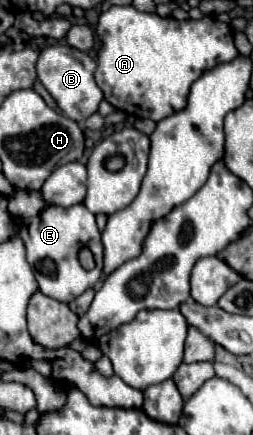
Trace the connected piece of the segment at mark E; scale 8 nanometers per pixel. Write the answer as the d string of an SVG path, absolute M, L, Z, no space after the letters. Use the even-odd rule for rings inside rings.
M83 204L69 208L49 206L37 218L23 220L19 224L19 236L27 248L27 262L35 274L39 290L59 302L71 302L81 296L87 288L93 288L103 276L103 246L101 232L95 224L95 214L91 214ZM81 244L87 244L95 254L95 268L83 270L77 260L77 250Z

